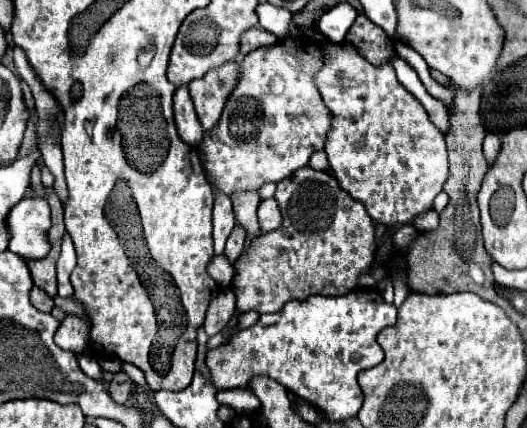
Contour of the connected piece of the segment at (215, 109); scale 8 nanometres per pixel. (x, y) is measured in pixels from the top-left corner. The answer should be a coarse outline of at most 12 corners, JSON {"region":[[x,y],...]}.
{"region":[[224,64],[188,84],[204,130],[218,124],[236,86],[238,64]]}

